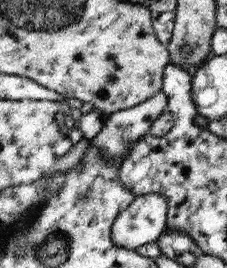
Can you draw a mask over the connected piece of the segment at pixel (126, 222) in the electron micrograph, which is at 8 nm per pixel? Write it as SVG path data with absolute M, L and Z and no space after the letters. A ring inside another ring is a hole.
M160 194L136 196L135 200L118 214L112 226L115 245L137 250L157 241L167 228L168 201Z

